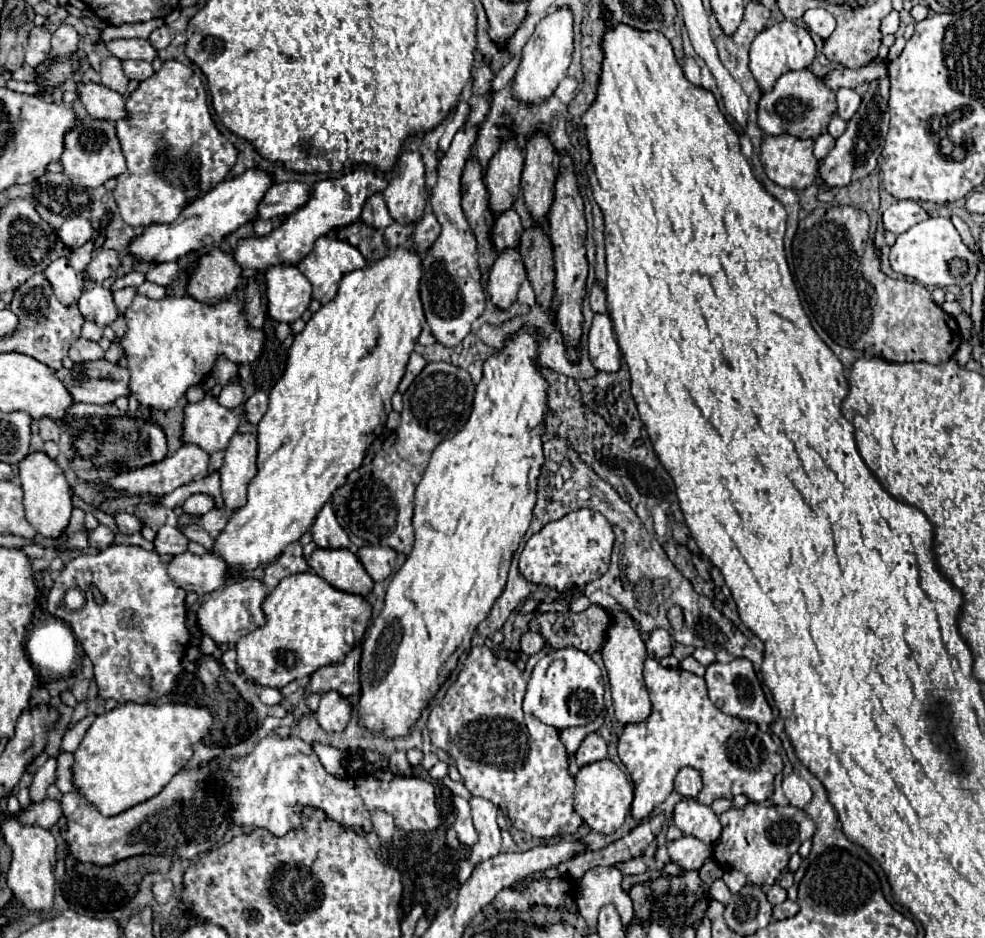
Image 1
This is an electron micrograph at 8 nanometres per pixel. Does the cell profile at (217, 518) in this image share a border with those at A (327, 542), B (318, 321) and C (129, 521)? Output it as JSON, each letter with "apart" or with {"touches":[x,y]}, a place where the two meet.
{"A":"apart","B":{"touches":[219,534]},"C":"apart"}

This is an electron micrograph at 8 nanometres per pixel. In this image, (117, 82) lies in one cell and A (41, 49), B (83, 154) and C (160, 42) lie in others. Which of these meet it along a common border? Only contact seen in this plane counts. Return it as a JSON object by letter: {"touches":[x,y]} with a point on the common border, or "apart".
{"A":"apart","B":"apart","C":"apart"}

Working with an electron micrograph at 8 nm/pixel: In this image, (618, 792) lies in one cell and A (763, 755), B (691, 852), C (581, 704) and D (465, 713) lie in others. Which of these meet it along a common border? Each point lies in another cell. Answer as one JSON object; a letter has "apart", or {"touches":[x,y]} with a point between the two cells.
{"A":{"touches":[632,800]},"B":"apart","C":"apart","D":{"touches":[573,801]}}

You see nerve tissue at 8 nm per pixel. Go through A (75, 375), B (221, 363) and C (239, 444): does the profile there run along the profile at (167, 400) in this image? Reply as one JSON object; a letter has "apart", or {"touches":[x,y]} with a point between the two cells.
{"A":{"touches":[129,379]},"B":{"touches":[227,358]},"C":"apart"}

